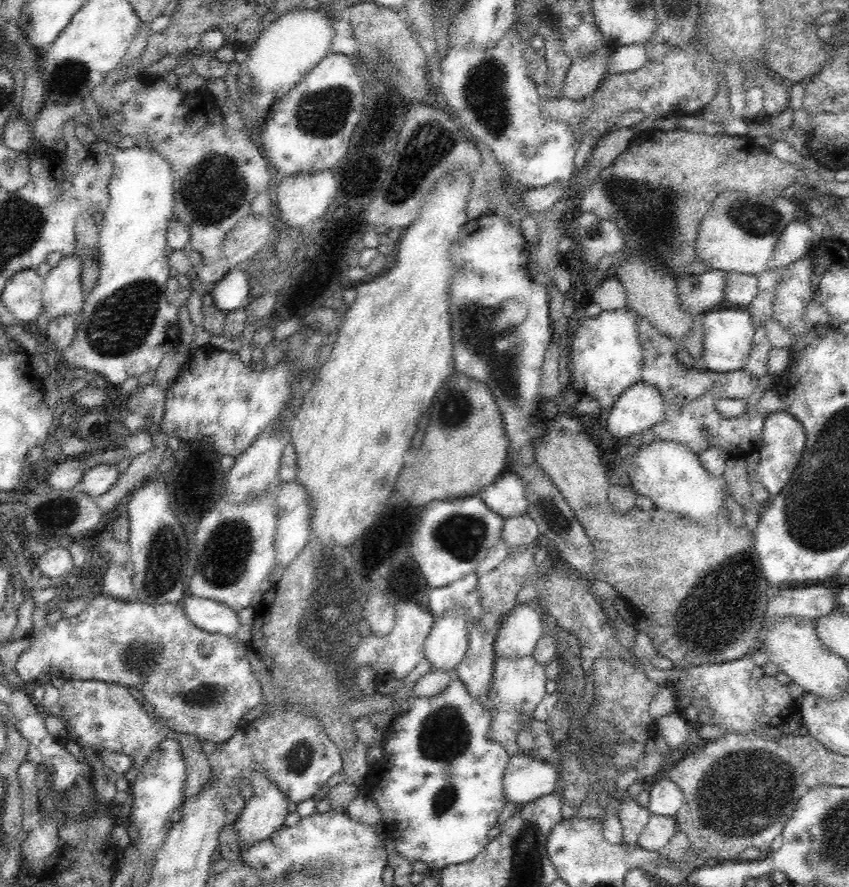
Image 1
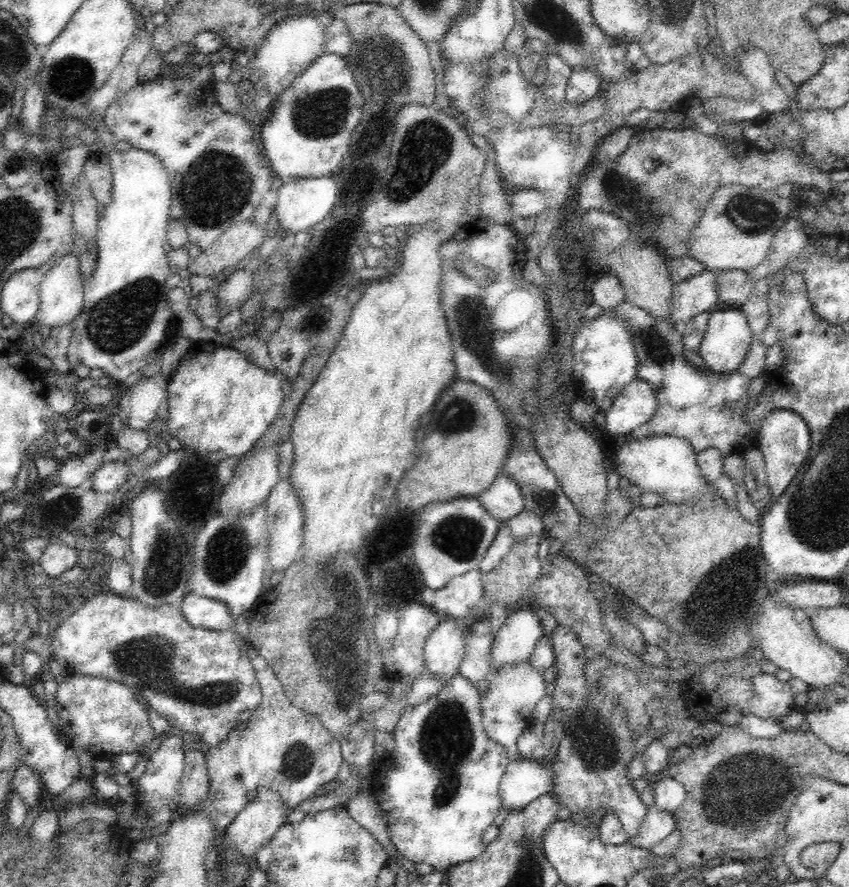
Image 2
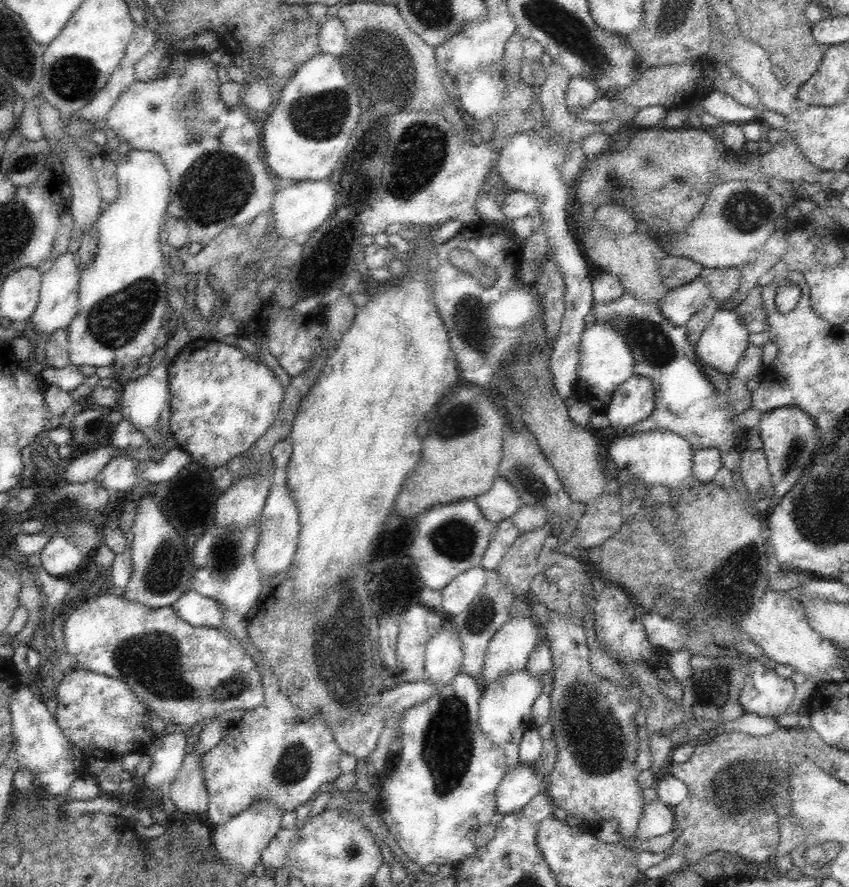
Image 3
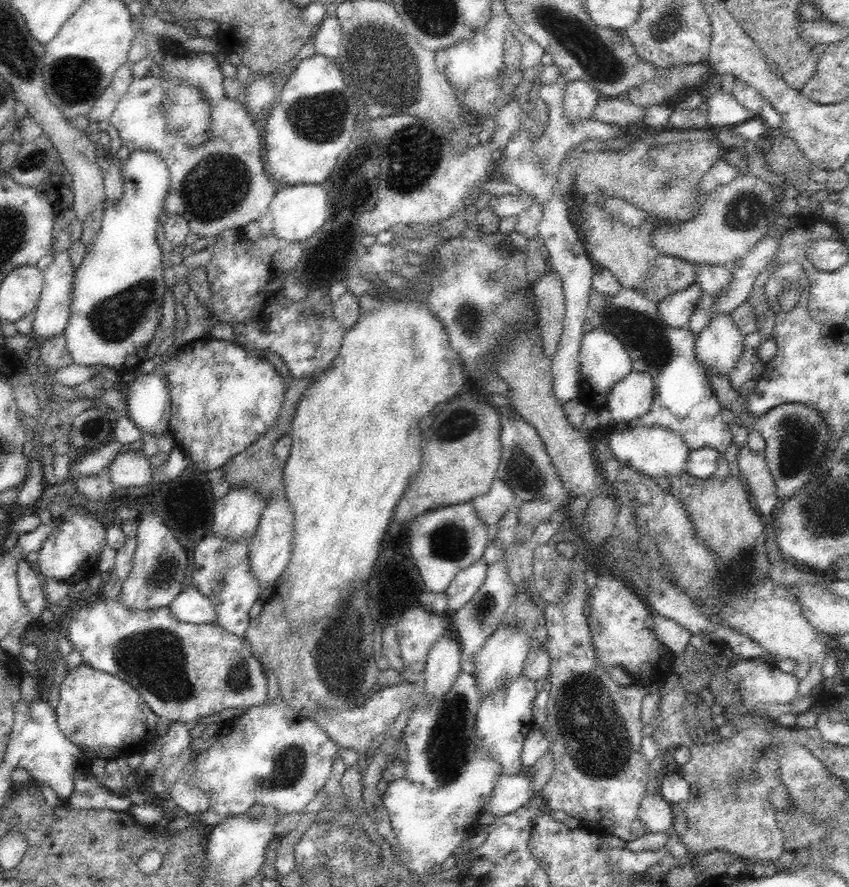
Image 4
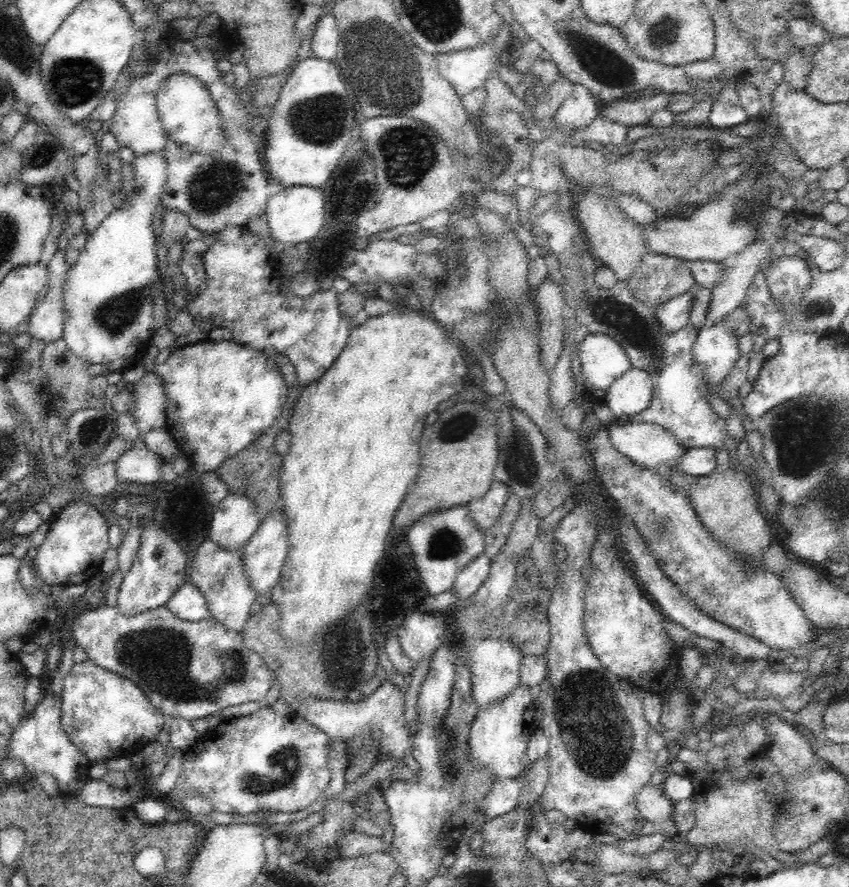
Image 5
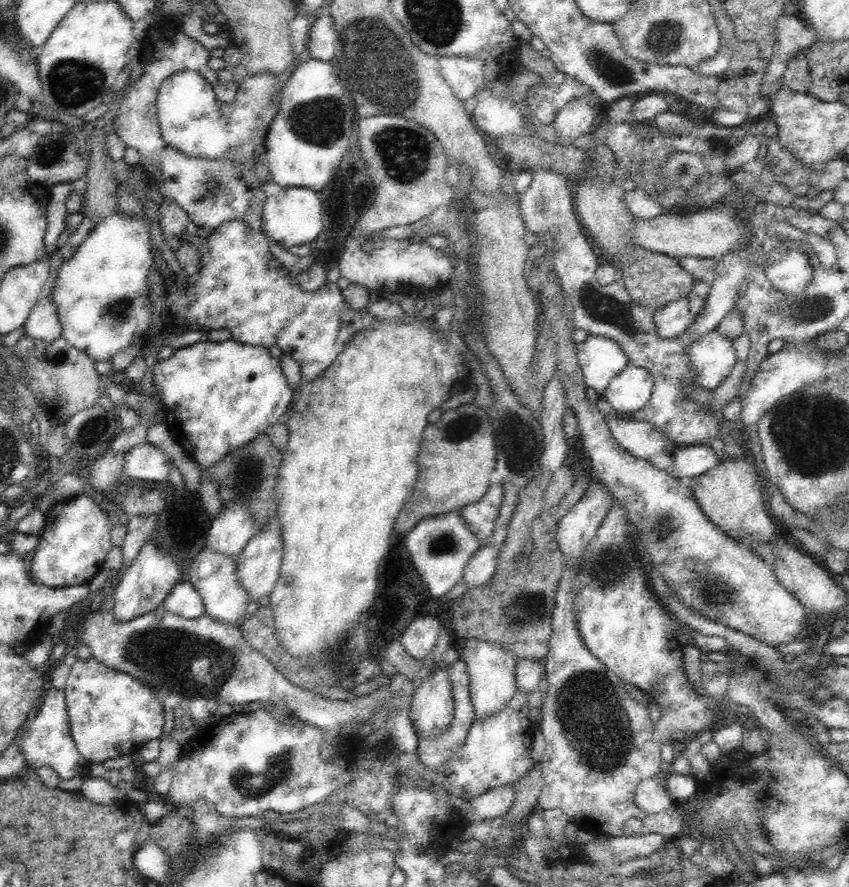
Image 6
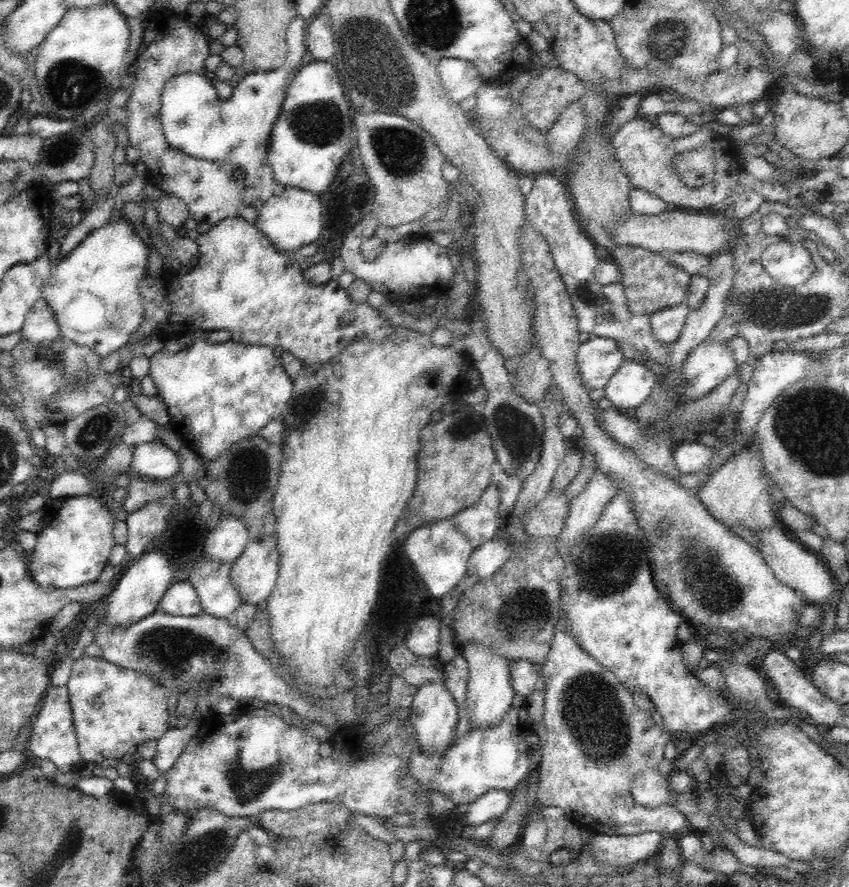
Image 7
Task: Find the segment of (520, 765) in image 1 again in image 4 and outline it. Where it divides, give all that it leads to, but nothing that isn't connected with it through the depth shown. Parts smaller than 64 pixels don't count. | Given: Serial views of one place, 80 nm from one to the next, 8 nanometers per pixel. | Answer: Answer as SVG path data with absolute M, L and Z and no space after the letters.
M502 773L494 786L488 812L495 817L508 814L525 805L532 797L534 793L528 773Z

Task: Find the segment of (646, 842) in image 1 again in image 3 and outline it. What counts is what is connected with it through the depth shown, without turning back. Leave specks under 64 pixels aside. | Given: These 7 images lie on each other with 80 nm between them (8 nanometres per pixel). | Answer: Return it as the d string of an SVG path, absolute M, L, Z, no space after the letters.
M659 797L642 806L642 816L633 837L625 837L625 847L632 849L636 840L646 840L670 832L675 824L675 816L672 807L664 804Z

